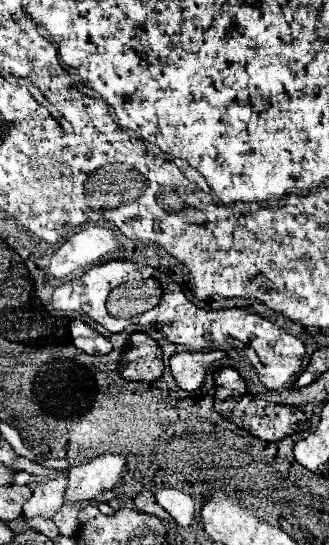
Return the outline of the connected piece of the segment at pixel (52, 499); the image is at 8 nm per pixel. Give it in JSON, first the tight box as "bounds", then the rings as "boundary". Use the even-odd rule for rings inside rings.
{"bounds":[23,474,67,518],"boundary":[[[57,474],[55,478],[47,478],[45,482],[33,488],[33,496],[23,506],[23,518],[53,518],[55,512],[65,504],[63,494],[67,488],[67,476]]]}

